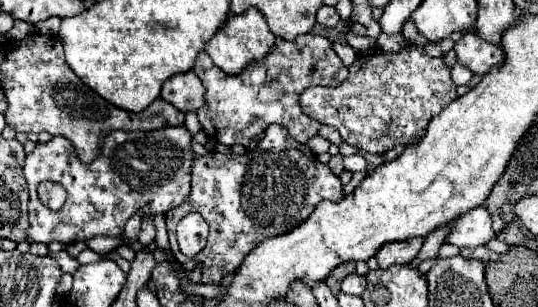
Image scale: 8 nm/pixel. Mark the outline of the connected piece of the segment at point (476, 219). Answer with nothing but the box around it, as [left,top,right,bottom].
[446,206,494,248]

